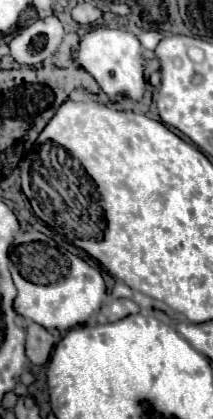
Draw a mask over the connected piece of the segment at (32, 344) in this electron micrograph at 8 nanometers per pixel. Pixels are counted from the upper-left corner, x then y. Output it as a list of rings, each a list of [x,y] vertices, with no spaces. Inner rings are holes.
[[[29,324],[27,328],[27,356],[35,366],[43,366],[53,350],[53,336],[39,324]]]

